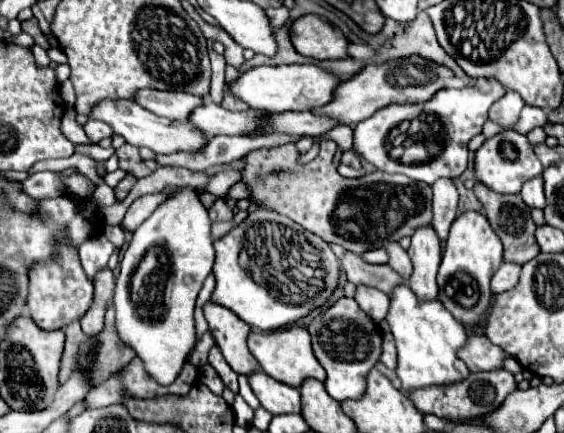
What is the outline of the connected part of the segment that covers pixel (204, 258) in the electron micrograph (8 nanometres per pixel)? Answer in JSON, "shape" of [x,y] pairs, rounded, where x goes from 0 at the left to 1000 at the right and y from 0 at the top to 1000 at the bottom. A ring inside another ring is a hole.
{"shape":[[[316,432],[305,455],[277,478],[277,487],[238,533],[234,557],[213,603],[213,635],[202,667],[206,755],[216,788],[223,788],[255,834],[259,857],[287,889],[301,889],[330,834],[348,788],[344,764],[344,700],[365,635],[379,612],[379,570],[372,547],[376,506],[355,464],[355,441],[344,432]],[[273,580],[284,612],[255,644],[238,654],[238,635],[252,598]],[[284,617],[305,617],[301,700],[287,700]]]}

